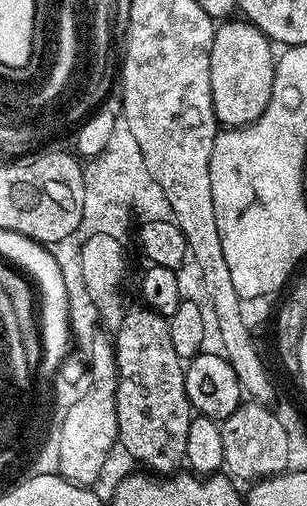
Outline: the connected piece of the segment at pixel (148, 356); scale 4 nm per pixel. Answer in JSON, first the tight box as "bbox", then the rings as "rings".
{"bbox":[113,304,194,477],"rings":[[[145,304],[127,309],[123,315],[113,344],[117,353],[117,429],[118,443],[131,455],[133,462],[142,463],[149,472],[165,477],[175,474],[185,460],[188,439],[188,425],[194,410],[187,397],[184,361],[173,348],[170,322]]]}

